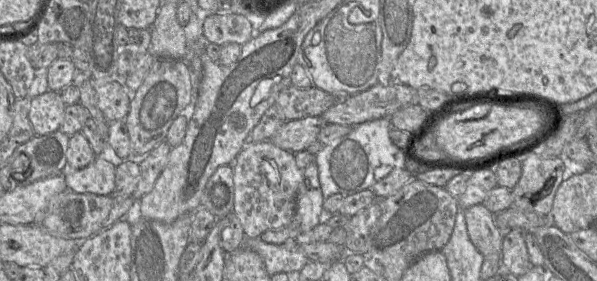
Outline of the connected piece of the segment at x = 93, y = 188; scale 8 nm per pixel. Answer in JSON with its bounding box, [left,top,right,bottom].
[63,153,119,195]

